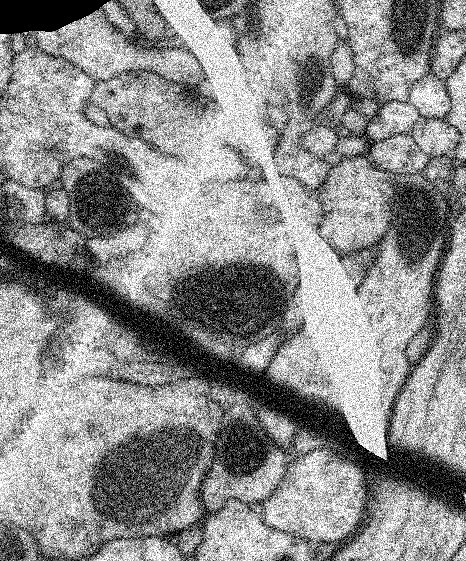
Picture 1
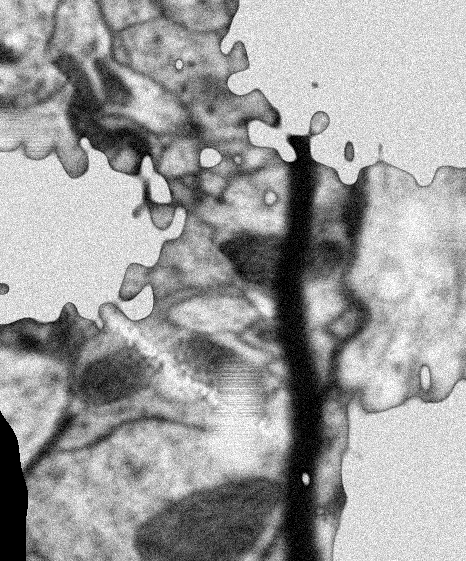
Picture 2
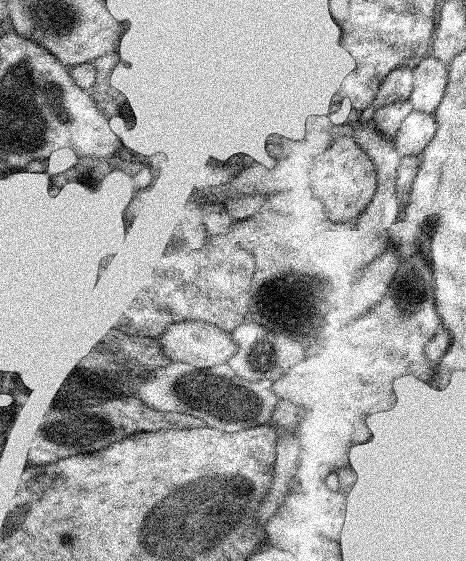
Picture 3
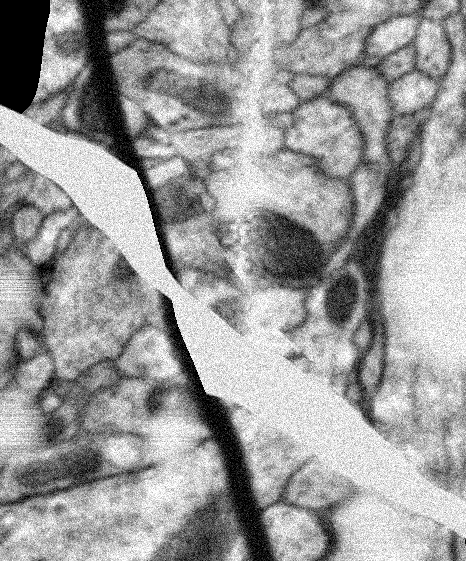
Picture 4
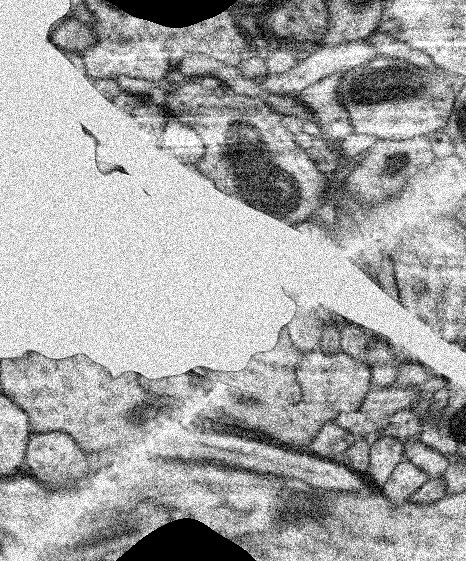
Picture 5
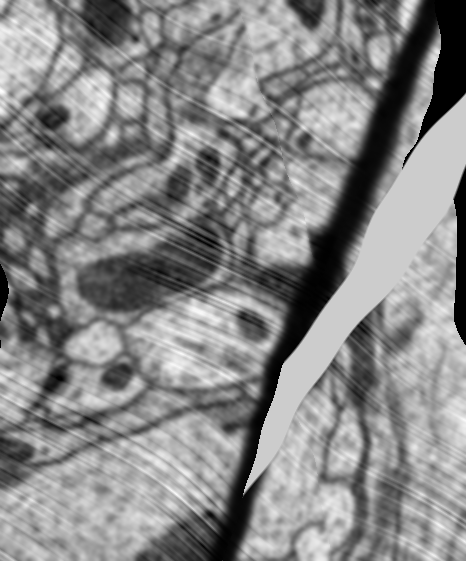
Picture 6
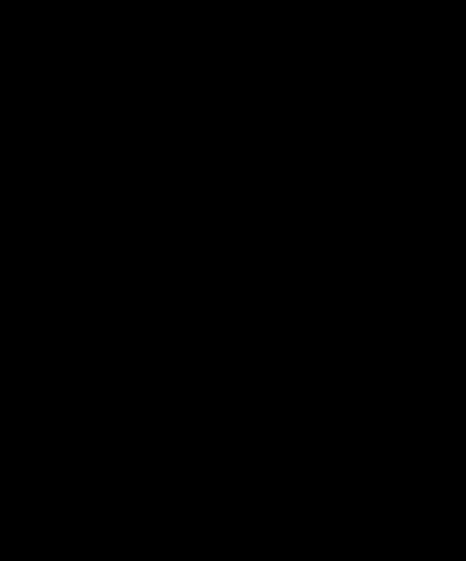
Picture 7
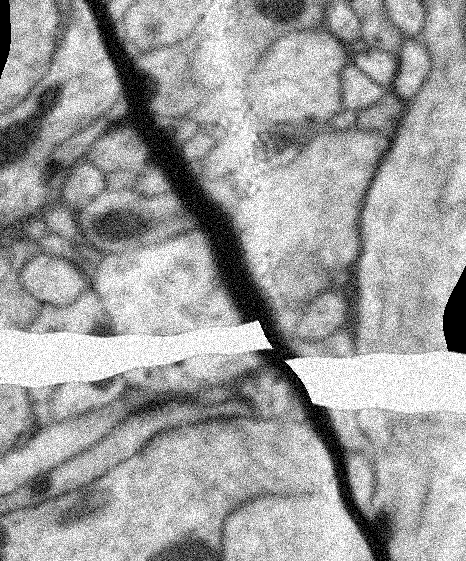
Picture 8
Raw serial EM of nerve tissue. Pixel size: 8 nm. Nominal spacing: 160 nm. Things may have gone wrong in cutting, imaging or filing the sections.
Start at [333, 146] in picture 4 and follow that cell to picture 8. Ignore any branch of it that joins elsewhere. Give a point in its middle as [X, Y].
[299, 83]

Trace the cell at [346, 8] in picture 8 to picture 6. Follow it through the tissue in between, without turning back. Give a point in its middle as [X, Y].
[380, 49]

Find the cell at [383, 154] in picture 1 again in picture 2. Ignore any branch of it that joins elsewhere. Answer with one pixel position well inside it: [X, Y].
[322, 122]

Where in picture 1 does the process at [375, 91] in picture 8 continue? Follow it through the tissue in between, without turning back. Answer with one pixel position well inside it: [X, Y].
[434, 137]

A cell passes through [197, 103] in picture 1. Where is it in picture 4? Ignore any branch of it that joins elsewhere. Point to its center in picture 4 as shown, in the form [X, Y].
[192, 96]

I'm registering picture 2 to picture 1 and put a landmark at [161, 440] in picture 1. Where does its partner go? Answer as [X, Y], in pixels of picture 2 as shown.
[211, 491]

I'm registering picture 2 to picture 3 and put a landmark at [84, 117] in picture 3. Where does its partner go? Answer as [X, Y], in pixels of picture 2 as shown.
[123, 89]

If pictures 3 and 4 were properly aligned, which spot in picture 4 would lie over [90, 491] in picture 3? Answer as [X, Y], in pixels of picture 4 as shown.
[59, 523]

